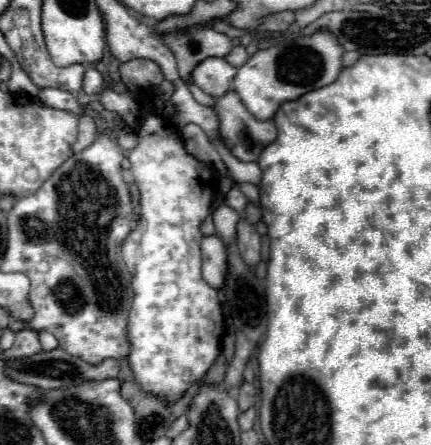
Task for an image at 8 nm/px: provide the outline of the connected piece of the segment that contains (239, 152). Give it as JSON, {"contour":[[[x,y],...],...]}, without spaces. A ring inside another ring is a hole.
{"contour":[[[229,90],[221,98],[217,98],[213,110],[215,110],[217,118],[219,118],[219,128],[217,128],[219,140],[241,162],[257,162],[263,148],[269,146],[277,138],[275,124],[271,120],[255,120],[255,116],[251,116],[251,112],[247,112],[245,104],[239,100],[239,96],[233,90]]]}

